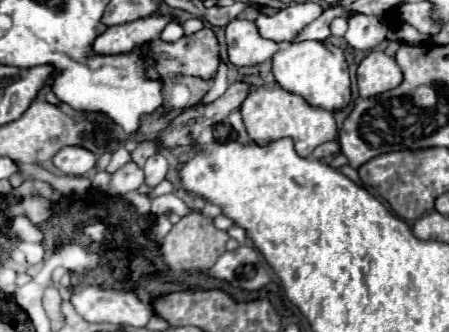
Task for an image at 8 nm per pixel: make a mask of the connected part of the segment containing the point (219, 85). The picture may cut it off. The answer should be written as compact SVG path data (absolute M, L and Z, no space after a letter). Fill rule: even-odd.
M220 58L220 70L216 72L216 80L214 80L214 84L212 84L212 88L210 88L210 92L204 96L204 104L208 104L208 102L214 102L218 96L222 96L224 92L226 92L226 88L228 88L228 78L226 78L226 72L228 72L228 68L226 68L226 62Z

